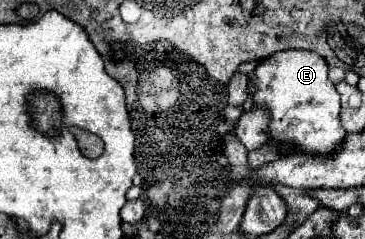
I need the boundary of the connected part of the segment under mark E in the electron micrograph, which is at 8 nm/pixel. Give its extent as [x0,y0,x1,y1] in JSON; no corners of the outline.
[247,50,347,158]

